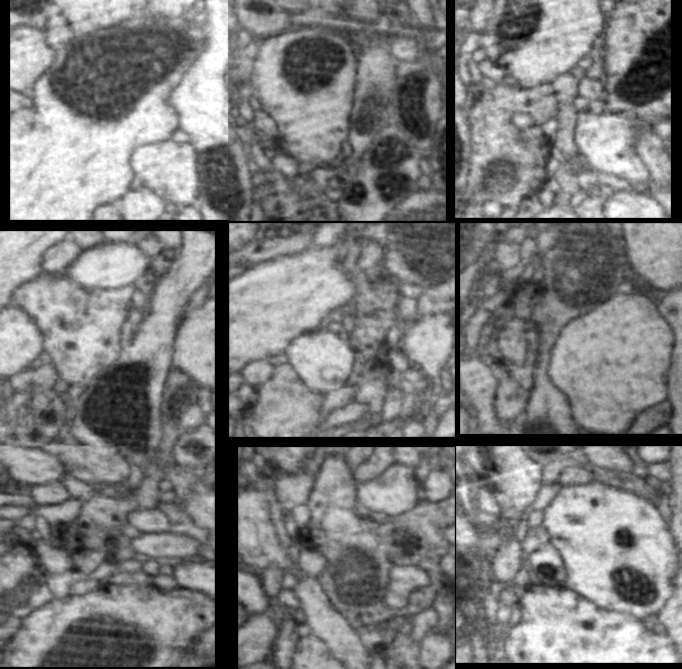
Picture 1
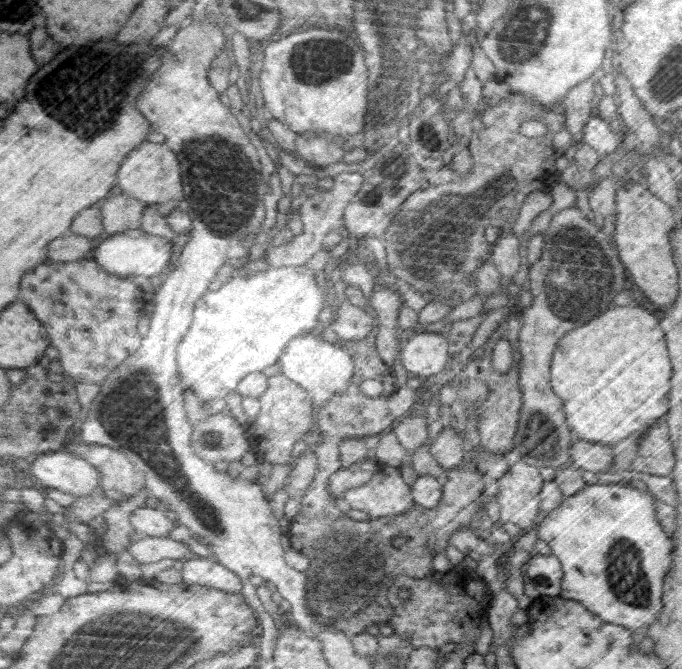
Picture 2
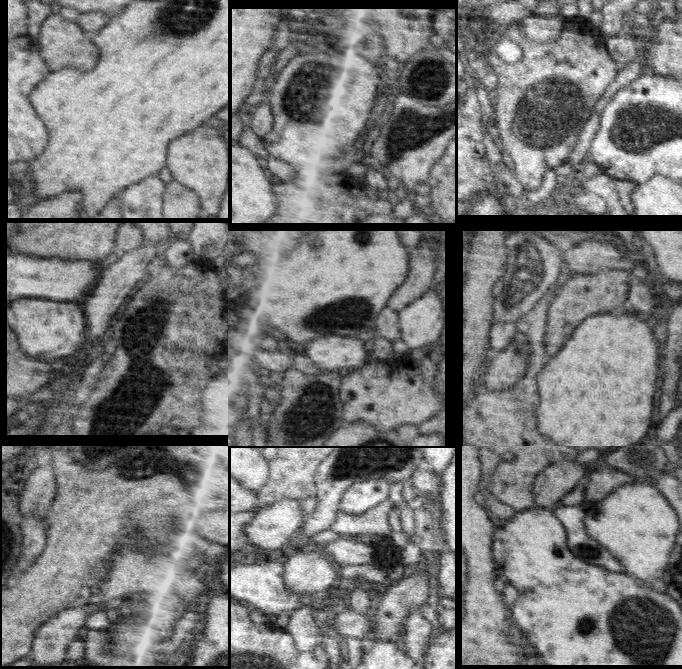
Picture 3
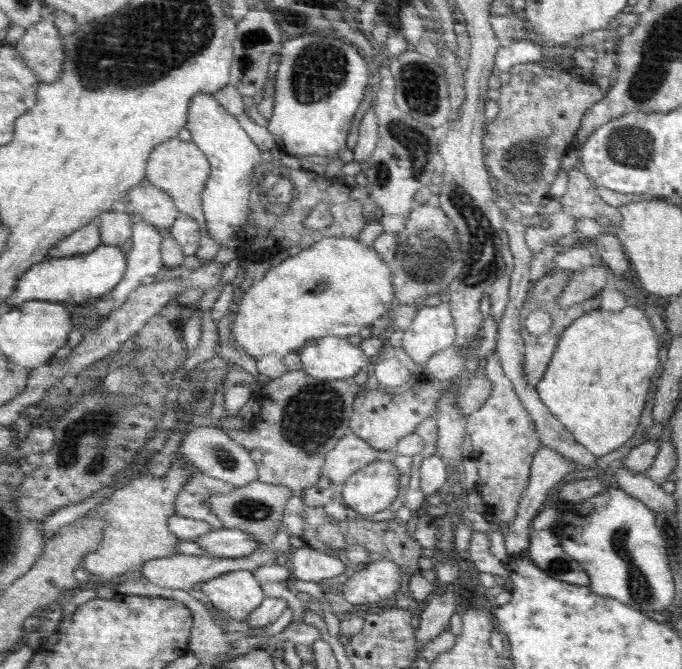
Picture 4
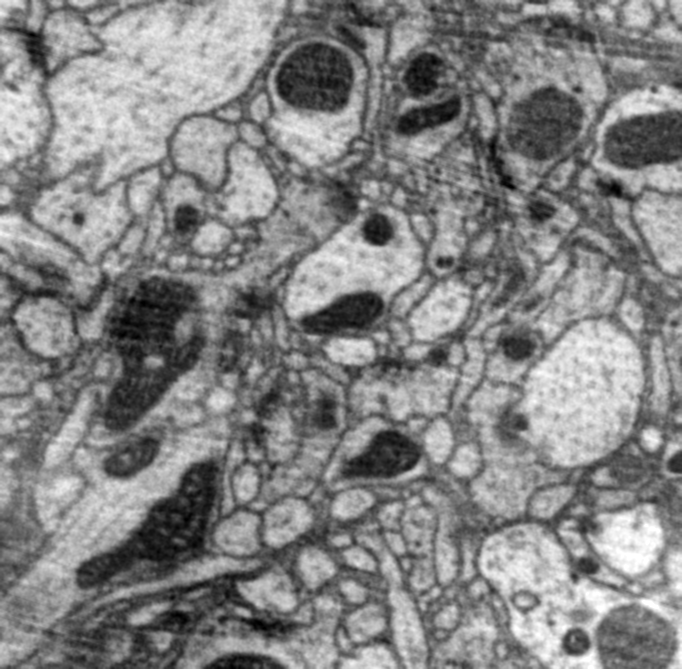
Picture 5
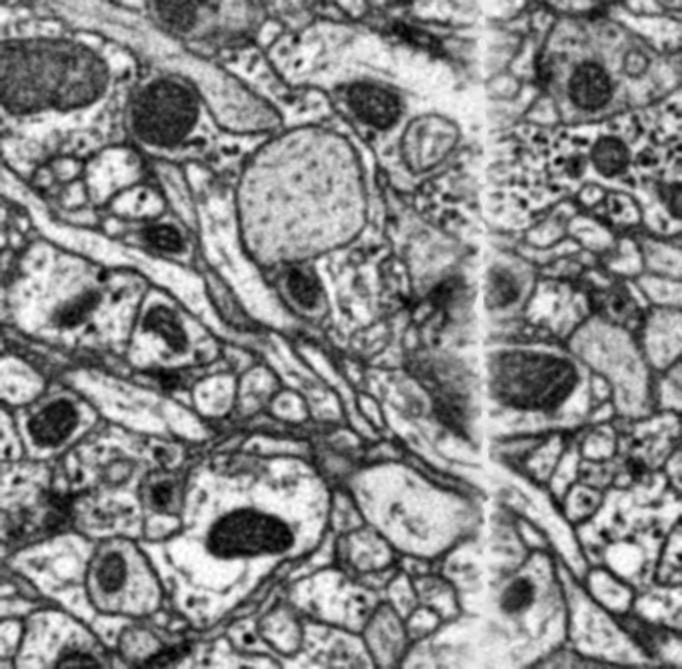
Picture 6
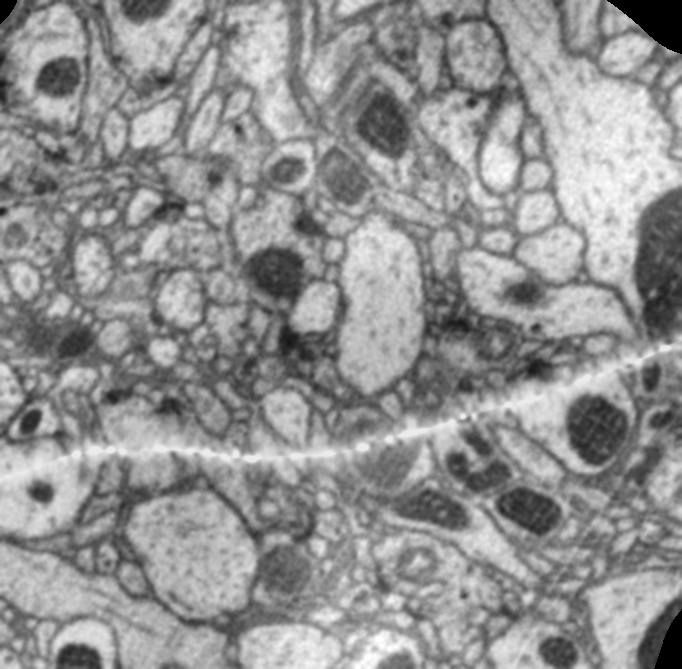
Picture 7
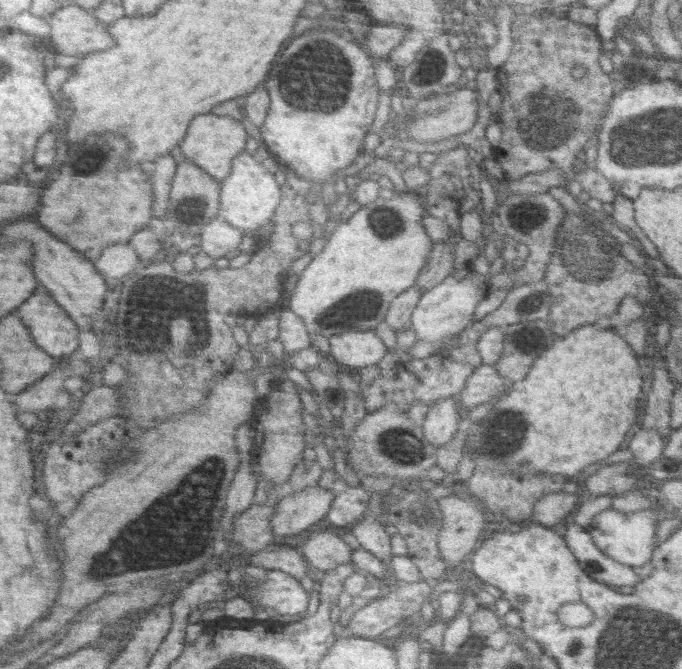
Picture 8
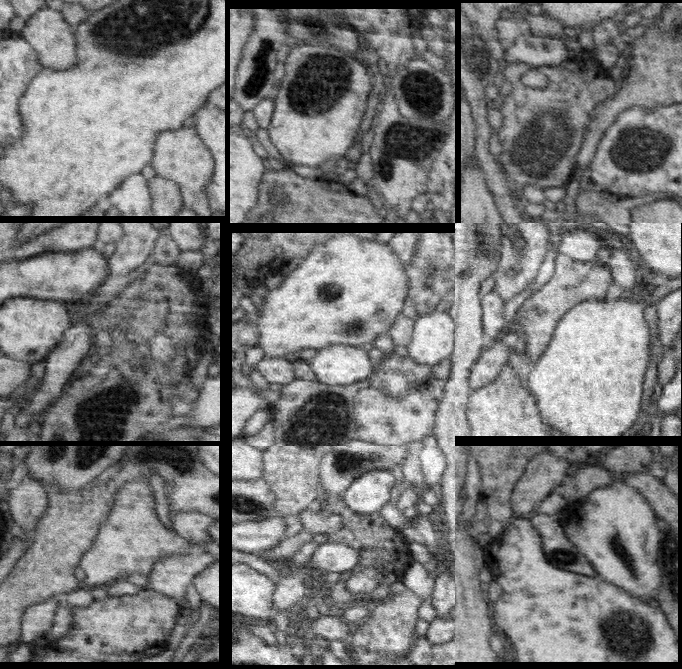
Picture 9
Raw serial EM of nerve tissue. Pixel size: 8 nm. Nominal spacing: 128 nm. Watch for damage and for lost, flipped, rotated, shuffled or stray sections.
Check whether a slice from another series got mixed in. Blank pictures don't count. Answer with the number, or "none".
6

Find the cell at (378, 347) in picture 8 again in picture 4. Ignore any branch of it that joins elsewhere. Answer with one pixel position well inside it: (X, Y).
(332, 358)

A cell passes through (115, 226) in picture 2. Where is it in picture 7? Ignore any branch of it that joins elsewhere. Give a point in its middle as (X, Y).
(535, 210)

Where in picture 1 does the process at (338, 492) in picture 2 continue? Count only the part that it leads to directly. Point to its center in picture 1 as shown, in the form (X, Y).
(384, 455)

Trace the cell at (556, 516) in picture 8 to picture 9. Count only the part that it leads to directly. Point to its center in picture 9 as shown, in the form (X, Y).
(546, 472)

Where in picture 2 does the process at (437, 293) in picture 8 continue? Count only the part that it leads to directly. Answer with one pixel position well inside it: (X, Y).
(426, 354)

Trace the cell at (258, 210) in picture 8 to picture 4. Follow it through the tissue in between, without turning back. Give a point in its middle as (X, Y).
(233, 155)

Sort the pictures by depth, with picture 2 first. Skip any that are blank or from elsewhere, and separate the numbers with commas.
2, 1, 7, 4, 9, 3, 5, 8

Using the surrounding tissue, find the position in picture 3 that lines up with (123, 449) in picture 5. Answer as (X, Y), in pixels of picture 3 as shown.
(122, 454)

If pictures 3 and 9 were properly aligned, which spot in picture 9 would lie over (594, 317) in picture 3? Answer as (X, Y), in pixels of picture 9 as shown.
(581, 306)

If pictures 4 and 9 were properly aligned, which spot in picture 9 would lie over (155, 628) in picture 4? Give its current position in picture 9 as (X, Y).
(146, 620)

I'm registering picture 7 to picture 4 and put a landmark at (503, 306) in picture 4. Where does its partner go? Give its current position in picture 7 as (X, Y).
(302, 491)

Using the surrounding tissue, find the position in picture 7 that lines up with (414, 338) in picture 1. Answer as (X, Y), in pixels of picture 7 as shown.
(292, 395)

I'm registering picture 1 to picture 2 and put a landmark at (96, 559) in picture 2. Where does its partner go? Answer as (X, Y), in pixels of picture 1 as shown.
(83, 557)

